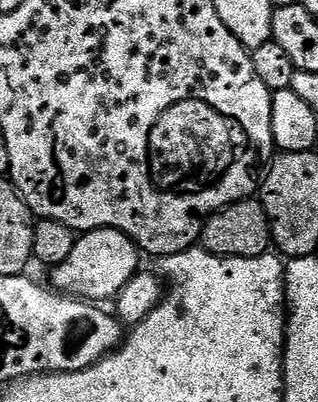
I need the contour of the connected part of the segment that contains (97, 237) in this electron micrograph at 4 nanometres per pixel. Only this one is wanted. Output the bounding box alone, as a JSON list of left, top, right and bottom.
[51,230,141,304]

